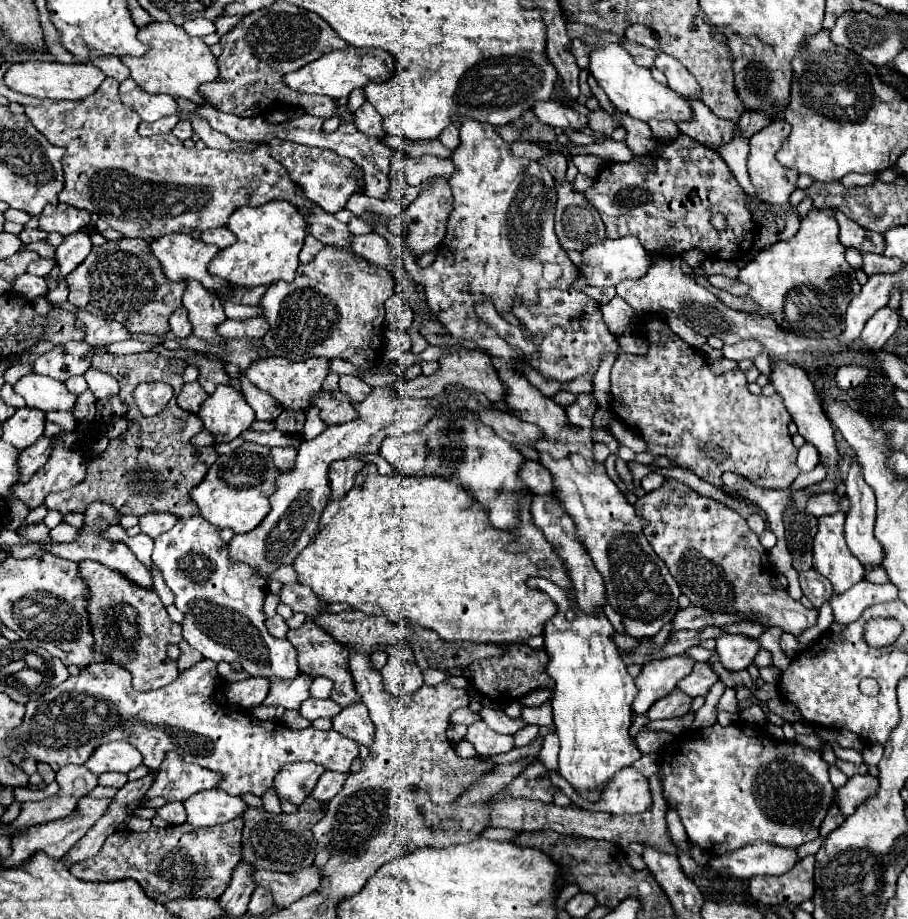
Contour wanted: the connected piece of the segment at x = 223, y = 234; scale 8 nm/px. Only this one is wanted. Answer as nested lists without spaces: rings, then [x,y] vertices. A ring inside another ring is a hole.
[[[214,228],[214,230],[208,230],[208,232],[202,232],[202,242],[206,244],[216,244],[218,248],[228,248],[230,244],[236,242],[234,238],[234,232],[230,232],[228,228]]]

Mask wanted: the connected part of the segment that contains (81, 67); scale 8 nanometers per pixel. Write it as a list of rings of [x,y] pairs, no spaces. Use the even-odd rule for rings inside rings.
[[[26,60],[12,64],[4,76],[4,84],[20,94],[52,100],[84,100],[94,94],[106,74],[92,64],[62,64],[56,60]]]

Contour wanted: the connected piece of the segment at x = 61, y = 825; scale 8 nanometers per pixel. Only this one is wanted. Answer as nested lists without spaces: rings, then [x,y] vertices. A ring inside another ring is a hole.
[[[82,796],[76,802],[76,810],[70,816],[58,818],[58,820],[52,820],[52,822],[46,822],[46,824],[38,824],[38,826],[32,826],[30,830],[24,830],[20,834],[14,834],[12,836],[12,842],[10,842],[12,854],[2,860],[2,866],[4,868],[16,868],[16,866],[24,864],[26,860],[30,860],[30,856],[34,856],[36,852],[46,852],[54,860],[60,860],[106,814],[106,808],[110,804],[112,804],[112,798],[90,798],[90,796]]]

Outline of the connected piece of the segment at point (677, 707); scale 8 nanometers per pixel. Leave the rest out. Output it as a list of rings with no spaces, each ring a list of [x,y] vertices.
[[[678,688],[674,692],[670,692],[668,696],[664,696],[662,700],[656,700],[654,706],[650,706],[648,710],[648,718],[650,720],[662,720],[662,718],[678,718],[690,712],[692,706],[692,698],[678,692]]]

